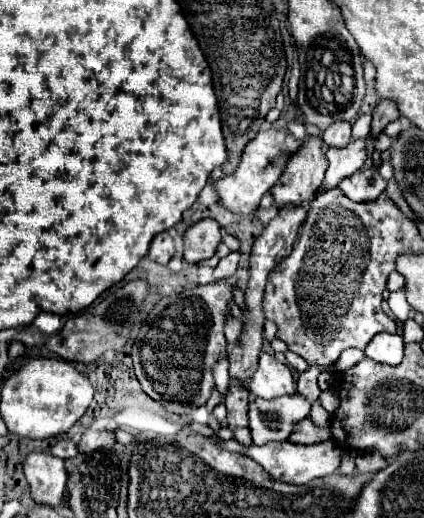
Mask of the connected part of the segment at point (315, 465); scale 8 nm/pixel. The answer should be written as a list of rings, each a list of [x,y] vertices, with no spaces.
[[[333,438],[325,440],[325,442],[317,442],[311,446],[301,446],[301,444],[293,444],[293,442],[271,442],[265,446],[243,446],[237,440],[219,440],[221,446],[225,446],[227,450],[245,454],[249,458],[253,458],[257,464],[261,464],[267,474],[271,474],[273,478],[287,482],[287,484],[307,484],[313,478],[319,476],[327,476],[333,474],[339,464],[341,464],[341,446],[337,446],[337,442],[333,442]]]

